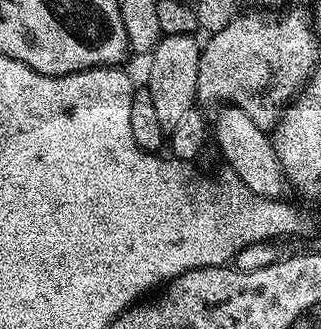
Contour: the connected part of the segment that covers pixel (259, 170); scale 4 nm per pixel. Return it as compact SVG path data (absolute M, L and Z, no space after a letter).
M222 105L217 112L217 119L213 118L211 122L211 136L215 142L217 140L217 146L226 164L230 166L226 167L232 174L239 176L243 184L247 184L252 194L264 198L281 198L284 190L287 190L287 183L270 135L261 130L259 124L255 124L255 120L243 112L243 108Z

